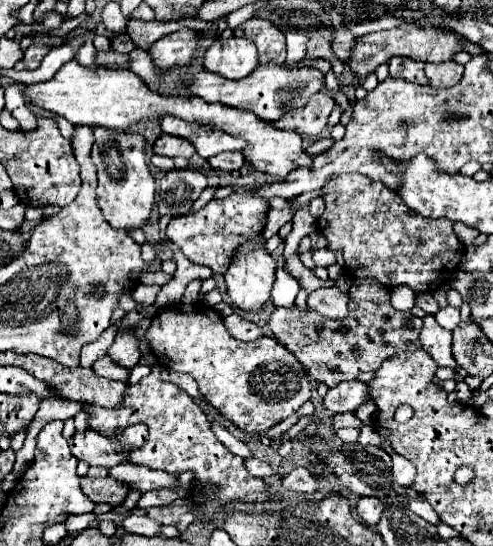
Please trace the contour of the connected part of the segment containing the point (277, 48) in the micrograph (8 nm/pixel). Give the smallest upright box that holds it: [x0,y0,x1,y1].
[234,17,286,65]

